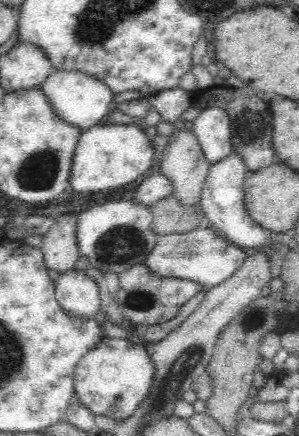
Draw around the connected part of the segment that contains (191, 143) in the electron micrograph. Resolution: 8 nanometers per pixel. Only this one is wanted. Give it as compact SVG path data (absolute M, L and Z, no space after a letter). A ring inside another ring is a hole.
M174 129L161 156L159 171L172 184L172 192L182 205L198 205L202 184L210 164L191 129Z

